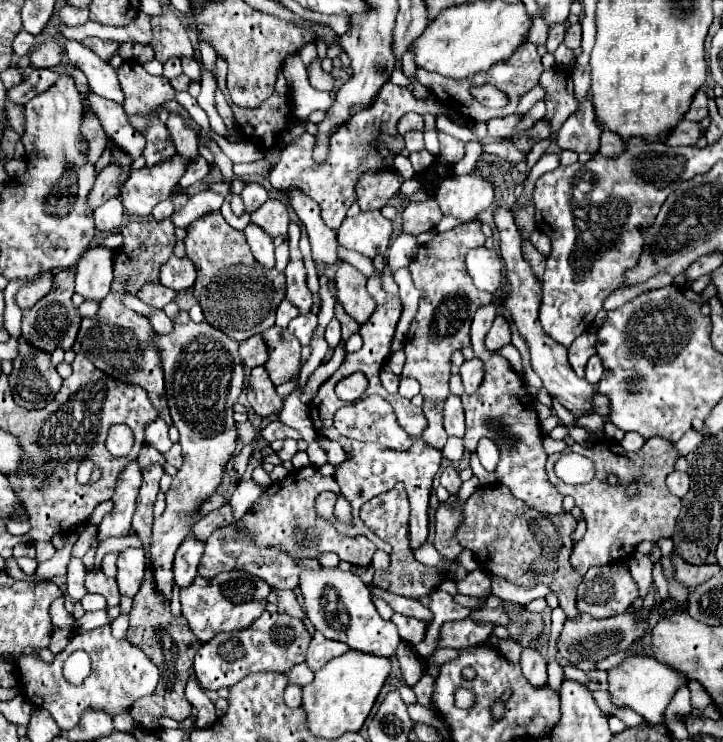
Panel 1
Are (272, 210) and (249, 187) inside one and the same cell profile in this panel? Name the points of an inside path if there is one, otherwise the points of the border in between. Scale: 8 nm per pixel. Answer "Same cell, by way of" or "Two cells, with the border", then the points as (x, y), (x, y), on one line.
Two cells, with the border (249, 215), (252, 214), (252, 212), (256, 212), (256, 210), (259, 210), (269, 200), (269, 197), (271, 195)

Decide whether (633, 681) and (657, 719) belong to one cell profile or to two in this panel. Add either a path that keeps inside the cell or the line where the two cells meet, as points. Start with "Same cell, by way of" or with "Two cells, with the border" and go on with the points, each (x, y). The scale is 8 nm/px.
Same cell, by way of (640, 700)

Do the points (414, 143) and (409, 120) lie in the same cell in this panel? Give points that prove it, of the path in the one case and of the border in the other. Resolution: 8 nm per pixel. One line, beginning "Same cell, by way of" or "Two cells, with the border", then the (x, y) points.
Two cells, with the border (404, 135), (411, 131), (418, 131), (423, 133)

